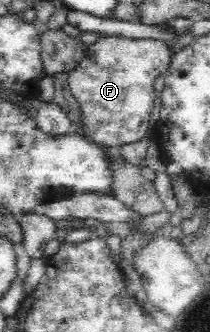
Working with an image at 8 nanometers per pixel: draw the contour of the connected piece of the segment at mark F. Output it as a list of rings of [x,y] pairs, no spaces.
[[[104,35],[87,46],[82,61],[68,72],[67,77],[70,92],[80,108],[80,131],[72,126],[70,133],[113,150],[149,136],[156,97],[154,83],[168,71],[174,47],[174,38],[134,39]]]

